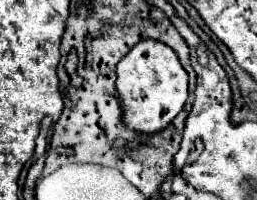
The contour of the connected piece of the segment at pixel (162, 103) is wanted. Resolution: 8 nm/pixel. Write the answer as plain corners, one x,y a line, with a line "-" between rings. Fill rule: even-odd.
141,40
117,64
117,92
125,110
125,124
143,134
163,130
187,102
187,72
177,54
157,40

